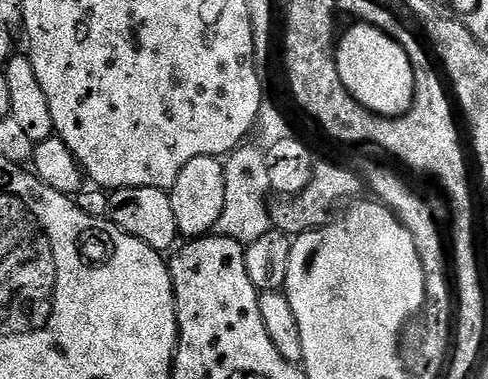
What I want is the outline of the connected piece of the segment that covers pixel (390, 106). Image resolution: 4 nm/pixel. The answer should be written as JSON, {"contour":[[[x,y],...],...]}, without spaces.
{"contour":[[[363,21],[352,27],[348,32],[341,34],[336,49],[336,68],[340,74],[342,85],[356,100],[368,111],[376,115],[405,115],[412,107],[412,98],[416,95],[416,71],[414,60],[410,58],[403,45],[397,43],[387,32],[372,26],[368,21]]]}

